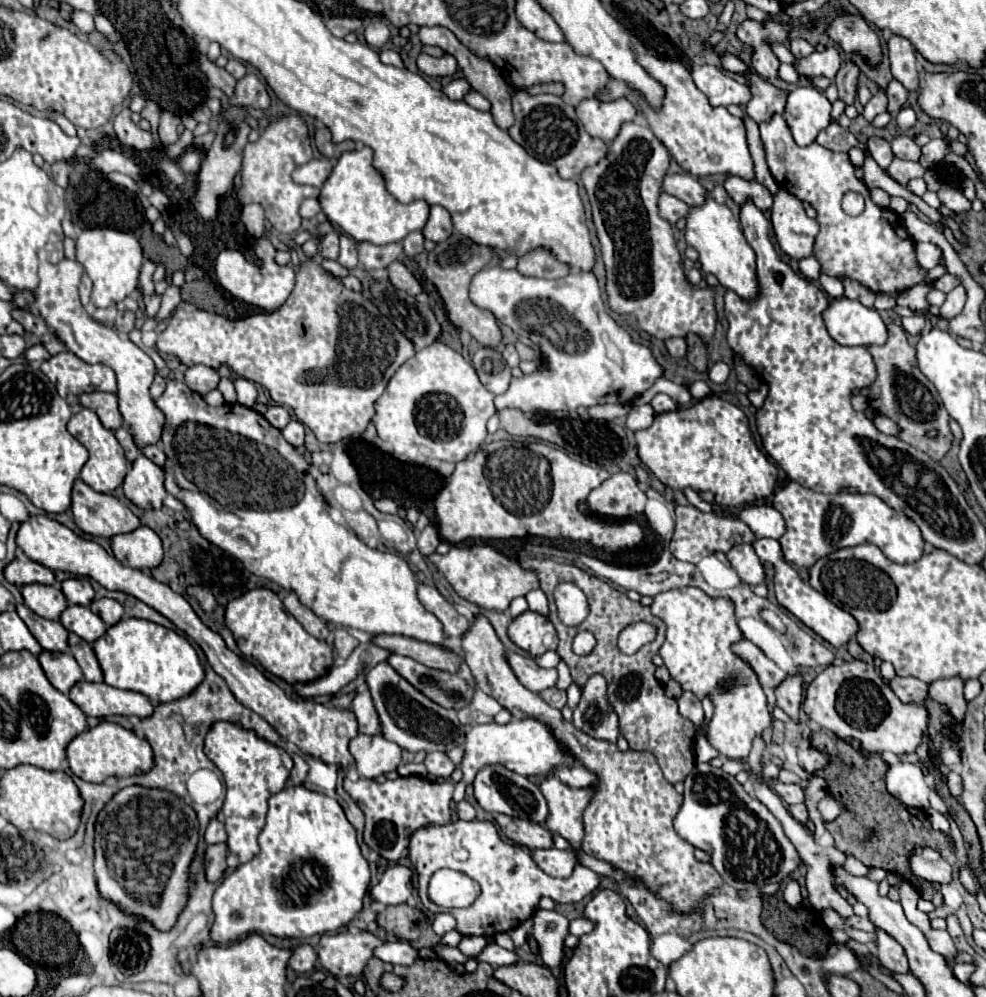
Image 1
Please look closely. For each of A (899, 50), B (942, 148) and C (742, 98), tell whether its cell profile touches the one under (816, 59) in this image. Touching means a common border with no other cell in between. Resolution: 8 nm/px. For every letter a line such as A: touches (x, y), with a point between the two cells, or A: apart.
A: apart
B: apart
C: apart

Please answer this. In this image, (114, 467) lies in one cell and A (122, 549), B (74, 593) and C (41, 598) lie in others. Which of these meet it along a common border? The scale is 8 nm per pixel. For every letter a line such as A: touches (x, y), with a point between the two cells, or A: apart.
A: apart
B: apart
C: apart

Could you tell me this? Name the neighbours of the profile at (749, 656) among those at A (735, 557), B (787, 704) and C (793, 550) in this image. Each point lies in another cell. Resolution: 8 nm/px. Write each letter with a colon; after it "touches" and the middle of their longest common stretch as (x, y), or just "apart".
A: apart
B: touches (780, 681)
C: apart

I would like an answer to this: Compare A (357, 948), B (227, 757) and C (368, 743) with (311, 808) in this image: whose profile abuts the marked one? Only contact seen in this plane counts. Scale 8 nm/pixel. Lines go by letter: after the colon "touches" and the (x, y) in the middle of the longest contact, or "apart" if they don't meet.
A: touches (331, 932)
B: touches (263, 826)
C: apart

